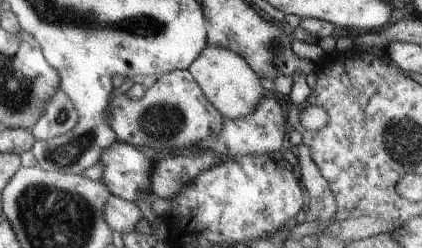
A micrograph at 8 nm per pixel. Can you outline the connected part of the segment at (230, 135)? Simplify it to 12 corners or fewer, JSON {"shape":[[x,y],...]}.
{"shape":[[267,94],[249,115],[224,118],[200,149],[273,155],[287,144],[284,107]]}

